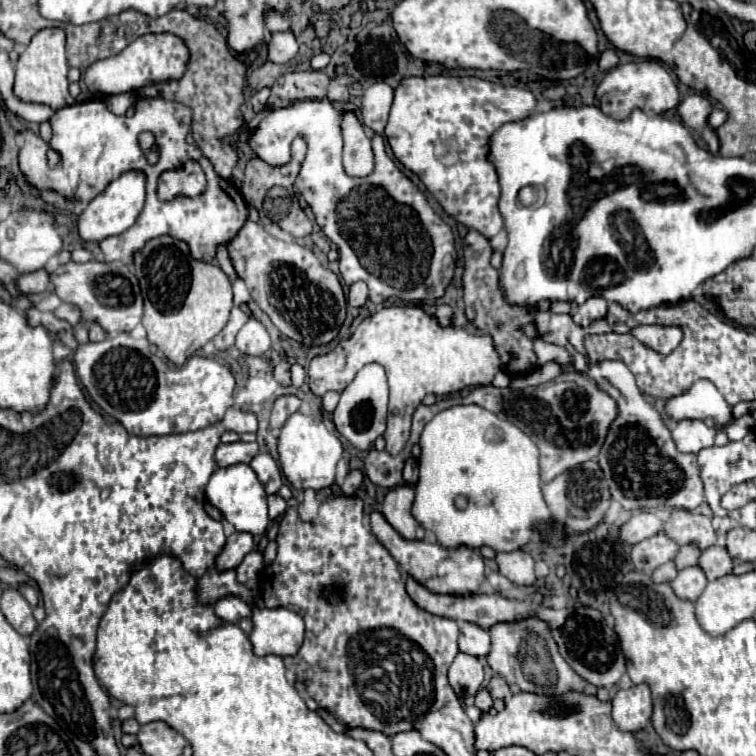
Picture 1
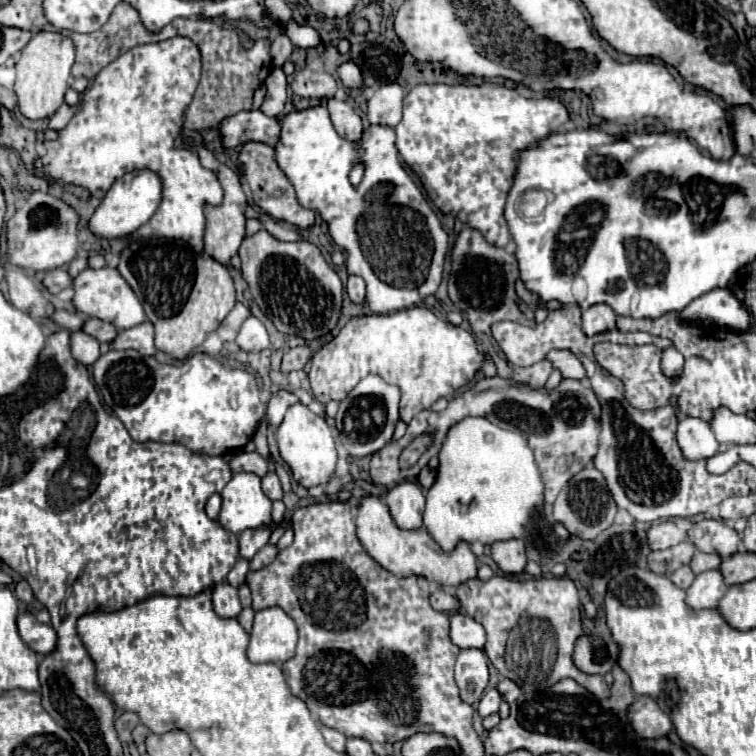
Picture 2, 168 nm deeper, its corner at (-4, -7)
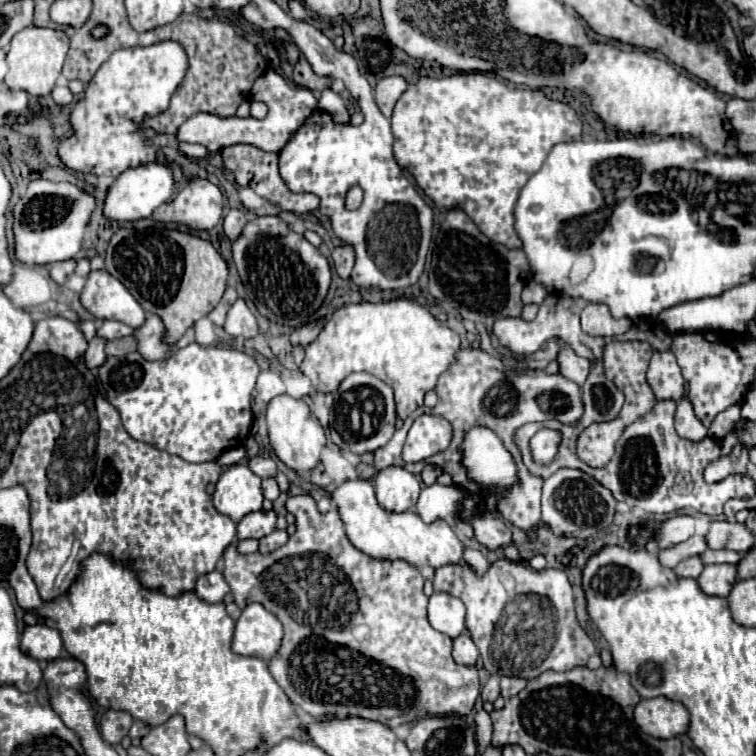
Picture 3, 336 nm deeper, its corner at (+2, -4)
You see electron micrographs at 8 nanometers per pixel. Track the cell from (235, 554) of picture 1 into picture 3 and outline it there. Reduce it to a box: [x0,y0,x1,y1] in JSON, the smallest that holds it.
[237,510,277,540]

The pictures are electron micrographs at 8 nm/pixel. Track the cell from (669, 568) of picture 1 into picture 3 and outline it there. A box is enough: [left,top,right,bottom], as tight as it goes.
[673,556,703,578]

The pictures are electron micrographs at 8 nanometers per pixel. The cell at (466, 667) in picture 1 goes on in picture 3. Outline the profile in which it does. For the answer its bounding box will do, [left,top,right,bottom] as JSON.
[453,634,479,666]

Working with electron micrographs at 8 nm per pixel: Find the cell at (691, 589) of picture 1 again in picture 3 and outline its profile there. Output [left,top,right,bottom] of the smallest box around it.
[697,564,737,598]

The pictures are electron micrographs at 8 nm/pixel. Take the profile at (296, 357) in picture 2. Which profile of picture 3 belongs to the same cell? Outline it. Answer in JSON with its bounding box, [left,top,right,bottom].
[291,320,325,346]

